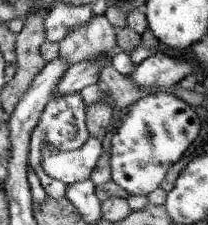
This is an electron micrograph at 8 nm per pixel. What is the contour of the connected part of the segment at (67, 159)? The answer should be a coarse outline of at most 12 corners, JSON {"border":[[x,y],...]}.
{"border":[[90,134],[81,148],[41,148],[41,166],[66,186],[87,180],[103,154]]}

